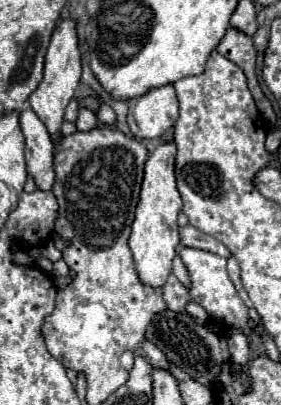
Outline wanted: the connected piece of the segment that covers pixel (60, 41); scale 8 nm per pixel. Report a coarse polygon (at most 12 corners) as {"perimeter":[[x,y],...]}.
{"perimeter":[[77,21],[53,31],[29,107],[57,139],[81,79]]}

